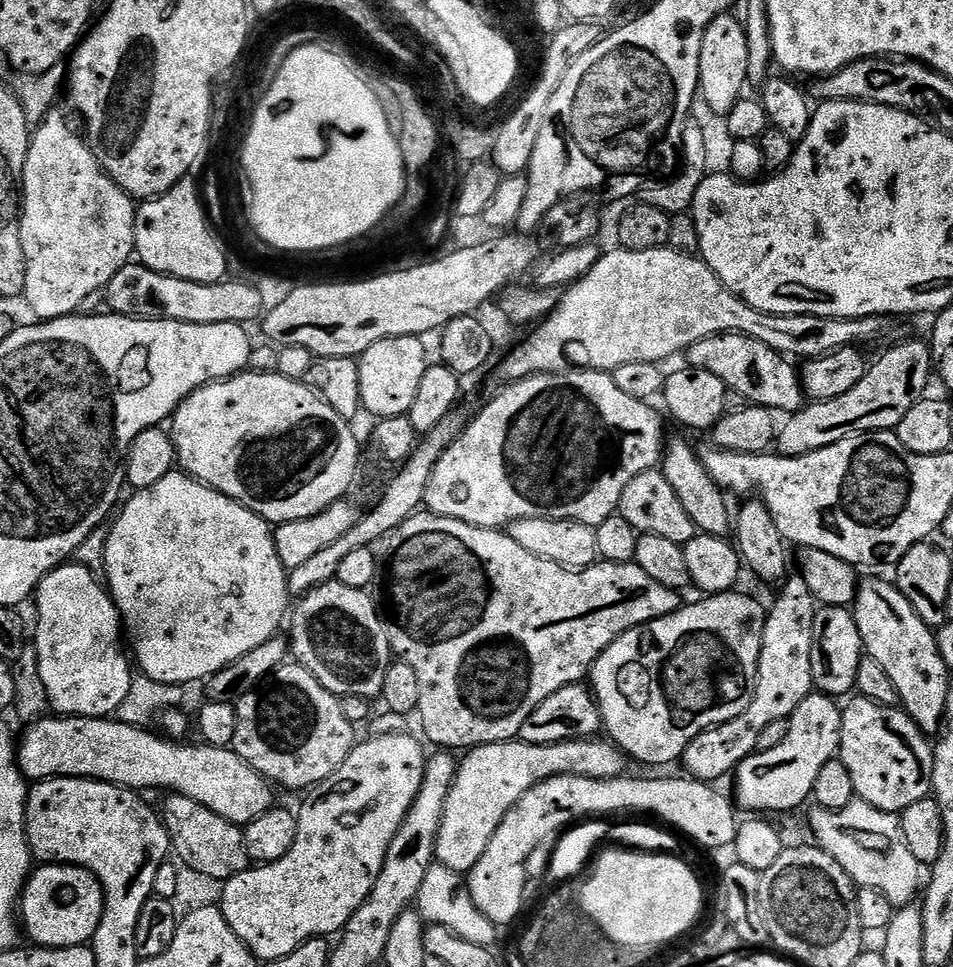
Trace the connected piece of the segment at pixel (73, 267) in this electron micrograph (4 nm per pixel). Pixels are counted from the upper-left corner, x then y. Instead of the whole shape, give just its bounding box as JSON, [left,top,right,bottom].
[20,110,137,321]

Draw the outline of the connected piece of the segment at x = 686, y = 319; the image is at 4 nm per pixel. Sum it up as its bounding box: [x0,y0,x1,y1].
[500,246,886,382]

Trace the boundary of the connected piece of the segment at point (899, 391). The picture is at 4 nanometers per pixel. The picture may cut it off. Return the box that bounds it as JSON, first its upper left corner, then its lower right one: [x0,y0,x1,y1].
[775,340,934,456]

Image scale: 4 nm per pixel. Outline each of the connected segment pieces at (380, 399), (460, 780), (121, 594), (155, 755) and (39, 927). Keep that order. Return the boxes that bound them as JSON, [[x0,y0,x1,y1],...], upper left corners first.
[[358,336,430,418],[435,738,626,874],[103,470,290,686],[18,714,274,826],[18,864,104,948]]

